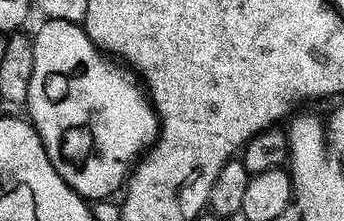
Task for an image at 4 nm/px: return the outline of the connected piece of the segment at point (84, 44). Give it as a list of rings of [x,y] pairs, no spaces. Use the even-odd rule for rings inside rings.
[[[48,19],[43,23],[45,25],[32,37],[34,75],[30,75],[30,91],[26,102],[27,120],[38,131],[46,147],[46,155],[50,163],[54,163],[58,175],[62,175],[65,183],[79,197],[89,203],[111,198],[111,193],[121,192],[130,172],[130,162],[145,148],[143,135],[132,134],[127,119],[123,117],[124,109],[120,106],[120,93],[130,92],[132,81],[124,73],[115,77],[108,70],[101,50],[92,42],[83,24],[66,19]]]

